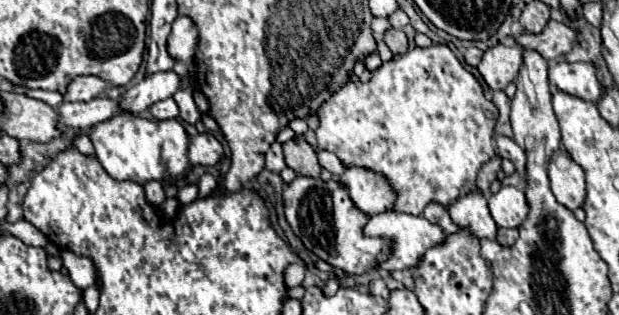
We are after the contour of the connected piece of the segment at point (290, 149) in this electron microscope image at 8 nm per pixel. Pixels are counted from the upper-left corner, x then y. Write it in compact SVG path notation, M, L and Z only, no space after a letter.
M295 137L283 143L283 153L285 153L285 163L295 173L305 175L305 177L315 177L315 179L319 177L321 165L317 161L317 153L303 137Z

